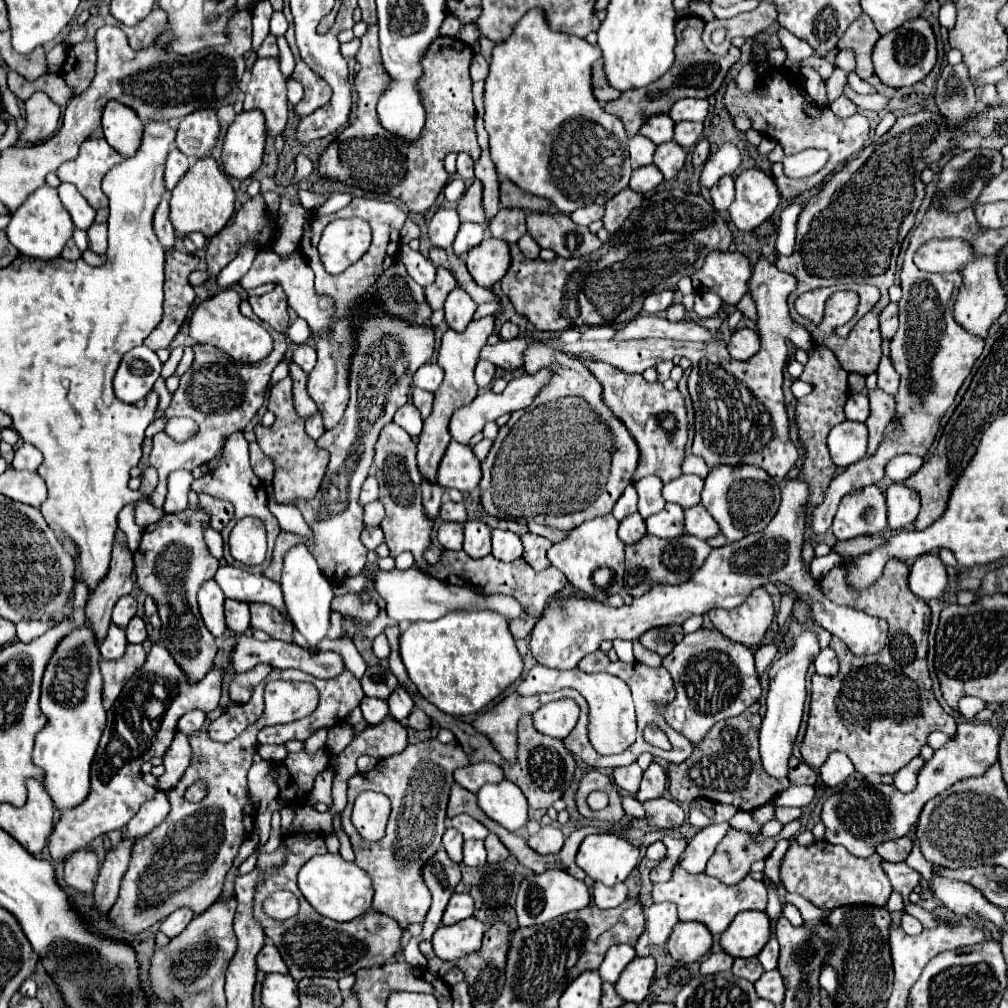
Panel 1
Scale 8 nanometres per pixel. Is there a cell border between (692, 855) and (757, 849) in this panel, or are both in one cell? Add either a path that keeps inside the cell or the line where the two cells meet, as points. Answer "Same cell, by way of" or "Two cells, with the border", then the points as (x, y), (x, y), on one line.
Two cells, with the border (705, 873), (709, 858), (715, 853), (716, 847), (725, 837), (730, 827)

